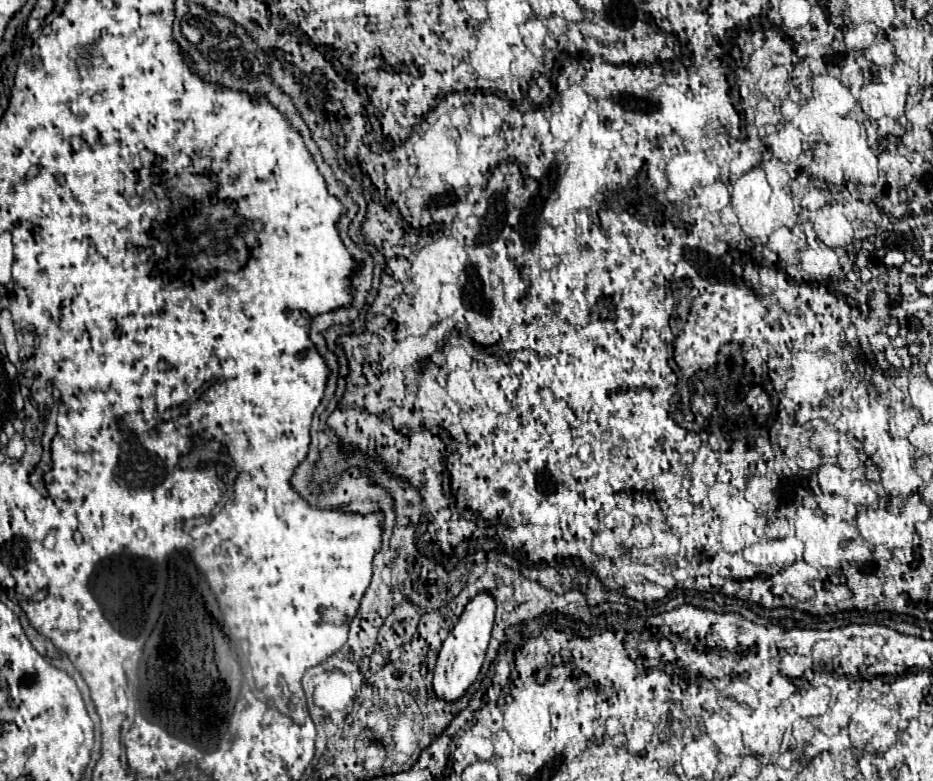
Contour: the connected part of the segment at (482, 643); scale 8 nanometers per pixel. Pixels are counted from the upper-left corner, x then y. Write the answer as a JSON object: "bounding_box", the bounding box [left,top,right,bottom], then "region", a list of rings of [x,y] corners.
{"bounding_box":[432,593,496,703],"region":[[[480,593],[468,603],[460,621],[454,625],[452,633],[448,635],[448,639],[444,641],[444,645],[438,653],[438,661],[436,661],[436,669],[434,669],[432,687],[434,687],[434,693],[438,699],[442,699],[446,703],[454,703],[476,681],[480,667],[484,663],[484,657],[486,657],[490,631],[494,625],[494,611],[496,611],[494,597],[490,593]]]}

